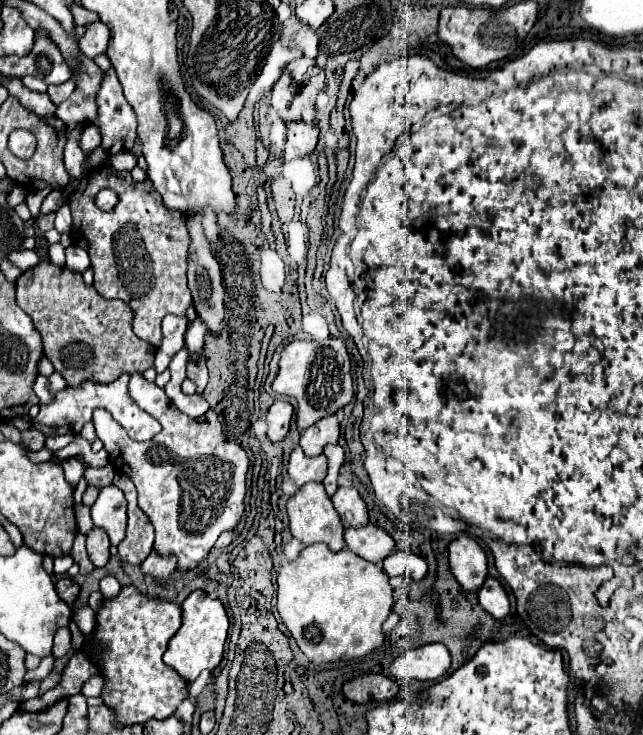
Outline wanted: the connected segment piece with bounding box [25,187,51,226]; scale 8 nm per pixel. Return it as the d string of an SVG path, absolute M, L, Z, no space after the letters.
M46 187L42 190L38 190L37 192L30 191L26 197L26 204L28 204L28 208L30 212L32 212L32 224L36 226L36 220L38 220L38 214L40 214L40 207L43 200L46 196L51 192L50 187Z

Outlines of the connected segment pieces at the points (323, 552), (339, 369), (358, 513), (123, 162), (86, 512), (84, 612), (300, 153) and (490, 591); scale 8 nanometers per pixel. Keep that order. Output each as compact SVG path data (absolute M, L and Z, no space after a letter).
M326 544L306 546L294 562L280 568L276 598L278 598L276 608L280 612L280 618L284 620L294 640L298 642L300 650L314 664L362 658L370 654L374 648L382 646L384 644L382 624L394 606L390 578L388 574L382 572L378 564L356 556L348 548L340 552L332 552L326 548Z
M328 338L320 342L292 340L280 358L280 370L272 384L276 394L292 396L298 402L296 424L298 430L310 428L320 418L336 414L354 396L354 378L350 374L350 356L340 338Z
M354 486L350 488L338 488L338 492L332 496L334 508L338 510L344 528L360 528L368 524L368 508L362 496Z
M118 152L118 154L110 154L108 156L108 164L114 170L132 170L136 166L136 156L130 152Z
M78 504L74 510L76 510L78 532L82 532L82 534L88 534L88 532L94 528L94 524L92 524L92 518L90 518L90 506L86 506L86 504Z
M89 606L77 608L73 611L72 620L84 635L89 635L94 630L96 612Z
M306 122L288 124L288 138L286 138L286 150L284 160L290 162L294 158L310 156L318 142L318 128L310 126Z
M488 578L484 582L484 586L480 588L478 592L478 600L480 600L480 606L492 614L496 620L502 620L508 616L510 612L510 600L508 600L508 594L506 590L500 586L498 580L494 578Z

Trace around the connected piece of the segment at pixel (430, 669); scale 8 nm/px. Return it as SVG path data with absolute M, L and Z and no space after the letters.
M426 644L400 654L390 672L398 680L440 680L450 670L450 652L444 644Z

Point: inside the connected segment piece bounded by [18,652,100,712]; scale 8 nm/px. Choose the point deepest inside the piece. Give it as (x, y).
(79, 669)

